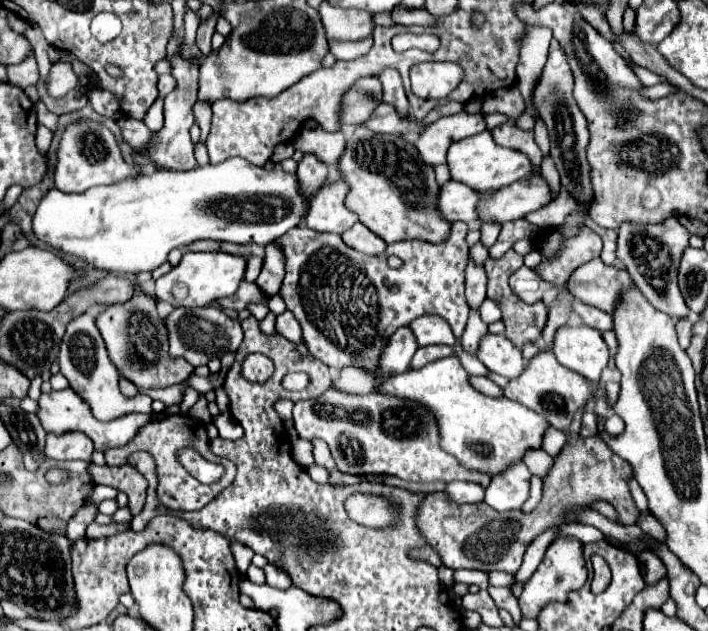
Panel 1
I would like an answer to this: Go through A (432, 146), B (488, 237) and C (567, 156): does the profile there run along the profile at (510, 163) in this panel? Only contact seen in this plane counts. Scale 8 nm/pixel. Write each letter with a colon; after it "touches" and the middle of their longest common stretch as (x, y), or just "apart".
A: touches (462, 139)
B: apart
C: apart

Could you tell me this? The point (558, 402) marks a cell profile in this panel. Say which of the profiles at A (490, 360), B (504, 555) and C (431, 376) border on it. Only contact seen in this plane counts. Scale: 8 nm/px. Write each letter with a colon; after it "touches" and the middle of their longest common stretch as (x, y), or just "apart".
A: touches (520, 374)
B: touches (572, 417)
C: touches (527, 407)

